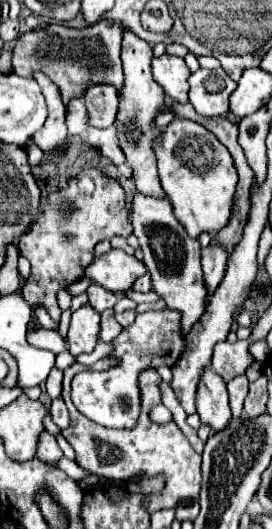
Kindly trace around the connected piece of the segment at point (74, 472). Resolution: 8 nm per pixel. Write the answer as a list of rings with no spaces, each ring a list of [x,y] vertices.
[[[63,456],[62,459],[60,459],[58,463],[54,465],[54,467],[64,471],[75,481],[79,481],[90,475],[90,473],[81,468],[76,461],[69,460],[65,456]]]

